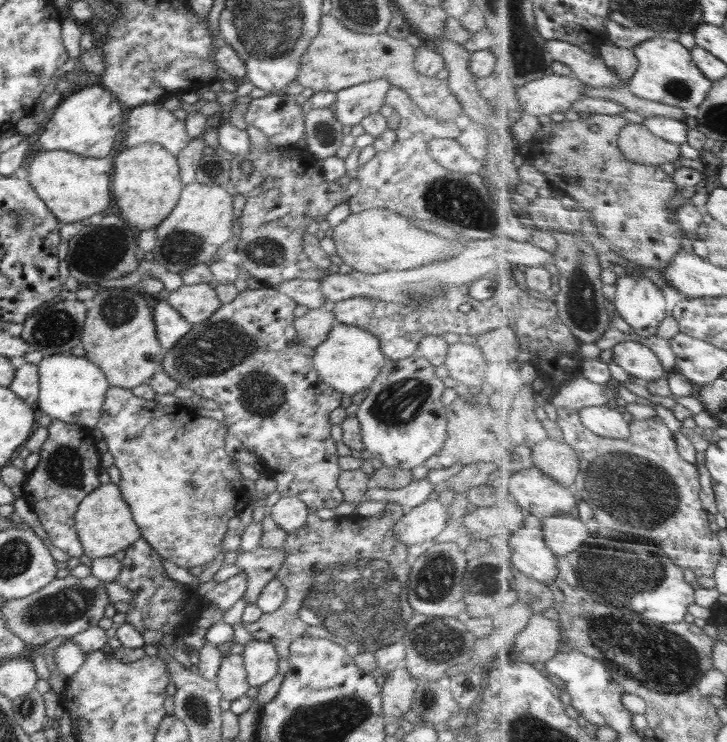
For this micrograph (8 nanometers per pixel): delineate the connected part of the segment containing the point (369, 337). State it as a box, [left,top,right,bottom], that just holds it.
[313,322,389,397]

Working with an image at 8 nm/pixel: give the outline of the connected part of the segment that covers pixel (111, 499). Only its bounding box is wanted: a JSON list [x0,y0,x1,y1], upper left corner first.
[74,483,141,559]

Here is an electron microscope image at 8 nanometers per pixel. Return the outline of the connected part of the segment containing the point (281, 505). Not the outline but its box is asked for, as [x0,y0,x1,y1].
[271,496,309,533]

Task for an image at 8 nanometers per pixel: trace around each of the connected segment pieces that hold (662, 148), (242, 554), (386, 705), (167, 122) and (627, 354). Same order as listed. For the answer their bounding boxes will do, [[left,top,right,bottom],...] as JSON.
[[621,123,682,165],[234,548,286,605],[381,665,418,722],[123,103,191,156],[609,340,668,383]]

